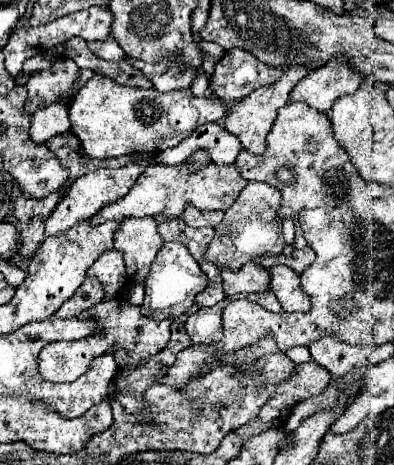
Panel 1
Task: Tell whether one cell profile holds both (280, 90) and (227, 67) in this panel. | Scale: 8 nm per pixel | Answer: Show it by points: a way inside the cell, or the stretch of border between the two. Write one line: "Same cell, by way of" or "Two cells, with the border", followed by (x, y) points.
Two cells, with the border (237, 103), (247, 98), (248, 94), (251, 94), (254, 90), (262, 86), (274, 84), (276, 80), (282, 77), (286, 68)

